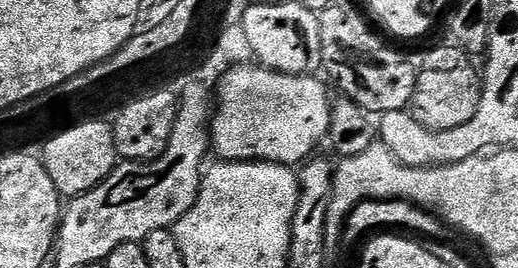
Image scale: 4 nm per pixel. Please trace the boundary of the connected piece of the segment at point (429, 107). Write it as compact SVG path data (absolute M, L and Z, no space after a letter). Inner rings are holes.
M435 47L420 62L415 77L415 98L409 108L410 114L428 131L452 131L465 121L473 121L477 105L483 96L481 71L474 67L472 56L462 47Z

